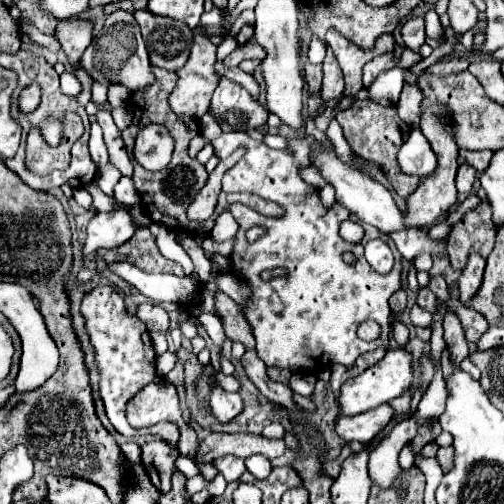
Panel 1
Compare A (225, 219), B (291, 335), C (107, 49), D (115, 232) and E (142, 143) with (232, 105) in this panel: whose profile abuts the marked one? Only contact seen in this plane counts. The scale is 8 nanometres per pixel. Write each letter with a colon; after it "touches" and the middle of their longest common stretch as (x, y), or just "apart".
A: apart
B: touches (234, 130)
C: apart
D: apart
E: apart

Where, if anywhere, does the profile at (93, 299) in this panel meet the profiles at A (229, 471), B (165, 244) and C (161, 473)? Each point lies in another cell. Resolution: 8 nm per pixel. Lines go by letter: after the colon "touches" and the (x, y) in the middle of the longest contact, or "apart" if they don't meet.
A: apart
B: apart
C: touches (166, 441)

